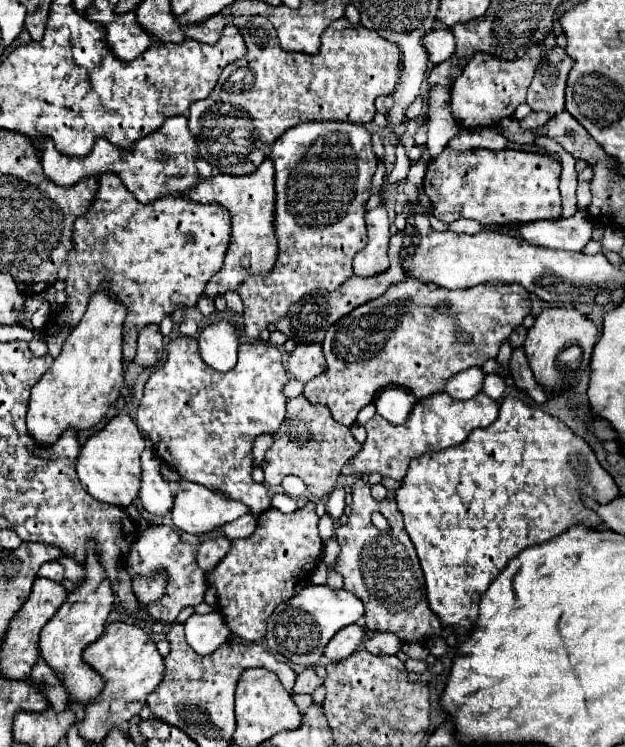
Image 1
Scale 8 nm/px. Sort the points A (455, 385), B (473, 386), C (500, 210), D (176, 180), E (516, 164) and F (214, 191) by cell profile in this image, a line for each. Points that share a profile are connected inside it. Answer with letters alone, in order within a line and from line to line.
A B
C E
D
F

